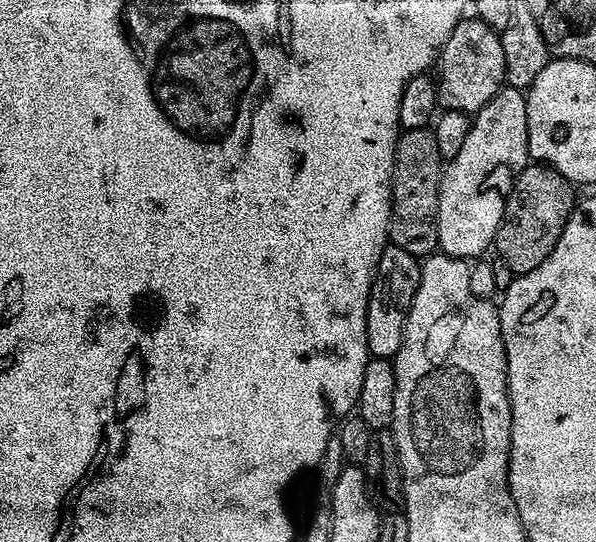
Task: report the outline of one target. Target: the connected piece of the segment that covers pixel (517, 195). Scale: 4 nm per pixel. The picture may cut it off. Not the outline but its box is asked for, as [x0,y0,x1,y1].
[495,162,575,274]

